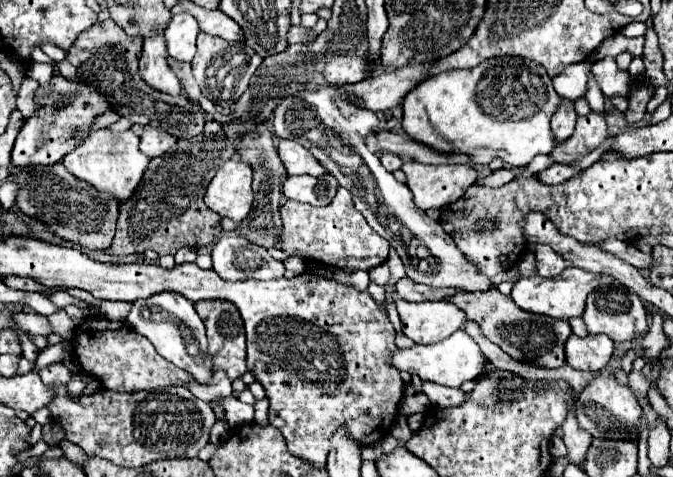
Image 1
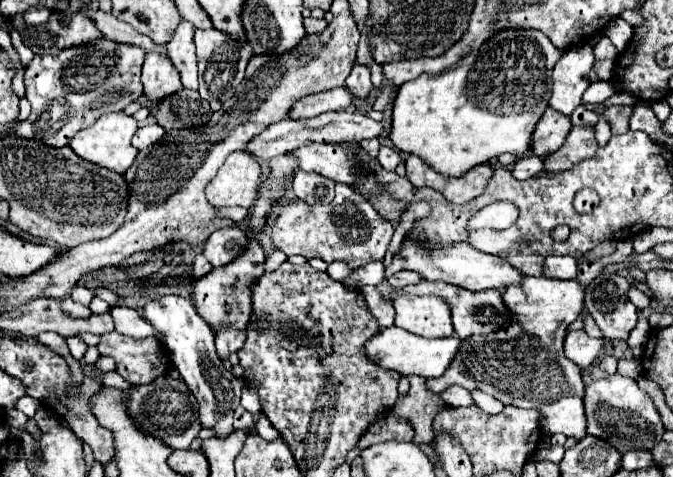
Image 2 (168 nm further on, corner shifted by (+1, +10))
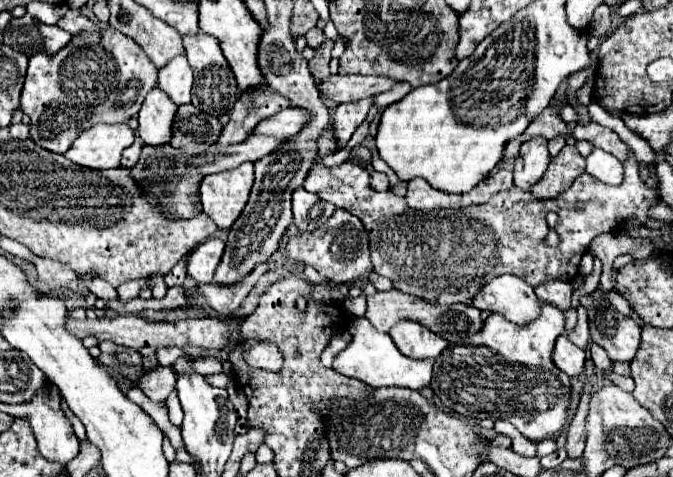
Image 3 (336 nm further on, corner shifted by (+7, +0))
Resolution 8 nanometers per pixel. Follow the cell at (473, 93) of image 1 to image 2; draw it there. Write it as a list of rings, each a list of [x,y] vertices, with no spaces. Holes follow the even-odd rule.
[[[508,28],[508,30],[500,30],[494,34],[494,40],[488,40],[480,46],[480,50],[476,54],[470,54],[470,56],[464,56],[454,68],[450,70],[444,70],[442,74],[436,74],[436,76],[428,76],[428,74],[422,74],[418,76],[416,80],[412,82],[406,82],[398,88],[398,94],[396,94],[396,100],[394,100],[394,112],[392,112],[392,130],[390,130],[390,140],[392,144],[400,150],[400,152],[406,152],[406,154],[414,154],[418,158],[422,158],[430,168],[434,168],[436,172],[444,174],[444,176],[452,176],[452,178],[460,178],[464,176],[466,172],[470,172],[474,166],[478,164],[484,164],[488,162],[490,158],[496,158],[504,152],[512,152],[516,156],[522,156],[530,150],[530,138],[532,138],[532,132],[534,132],[534,126],[536,122],[540,120],[540,116],[544,114],[544,110],[548,108],[548,100],[550,100],[550,94],[552,94],[552,68],[556,66],[556,62],[564,56],[564,50],[556,48],[550,38],[538,30],[530,30],[530,28]]]

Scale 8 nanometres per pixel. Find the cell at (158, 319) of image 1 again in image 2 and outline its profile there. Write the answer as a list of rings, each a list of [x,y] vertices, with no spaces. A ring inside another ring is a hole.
[[[174,294],[148,302],[142,314],[156,330],[162,330],[162,344],[166,352],[172,356],[174,366],[180,370],[186,386],[198,400],[198,418],[202,428],[214,430],[216,438],[230,436],[234,432],[232,416],[240,406],[240,392],[244,388],[244,382],[222,366],[222,360],[214,348],[212,328],[198,316],[190,300]]]

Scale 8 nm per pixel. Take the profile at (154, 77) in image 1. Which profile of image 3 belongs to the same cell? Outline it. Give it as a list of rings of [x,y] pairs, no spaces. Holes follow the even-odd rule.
[[[154,88],[142,102],[142,108],[138,112],[138,134],[144,140],[144,144],[166,144],[170,142],[172,134],[172,118],[176,114],[176,104],[170,100],[170,96],[162,94],[162,90]]]

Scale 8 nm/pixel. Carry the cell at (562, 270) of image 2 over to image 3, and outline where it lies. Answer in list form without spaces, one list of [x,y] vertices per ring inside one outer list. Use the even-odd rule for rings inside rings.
[[[550,280],[542,282],[542,286],[536,286],[536,296],[542,302],[550,302],[562,310],[570,308],[570,298],[572,298],[572,284],[562,282],[562,280]]]

